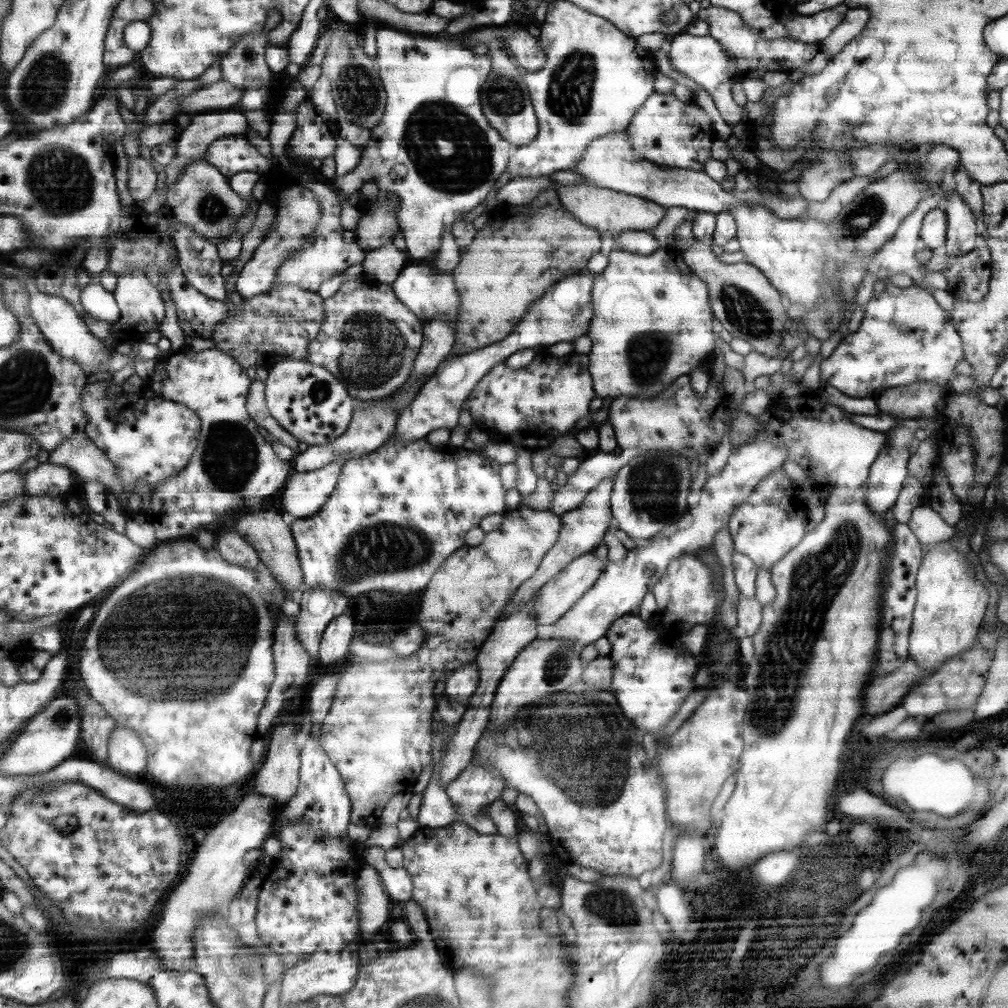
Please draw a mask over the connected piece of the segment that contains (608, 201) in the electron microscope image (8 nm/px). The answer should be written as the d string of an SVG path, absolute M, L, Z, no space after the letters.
M593 184L557 186L560 204L578 217L584 225L599 232L619 234L624 231L652 231L662 220L666 208L638 196L630 196L621 192L598 188Z

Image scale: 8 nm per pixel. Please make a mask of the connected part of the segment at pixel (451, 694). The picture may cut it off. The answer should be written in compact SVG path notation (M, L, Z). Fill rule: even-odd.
M476 660L455 668L445 685L444 698L467 704L479 685L480 671Z

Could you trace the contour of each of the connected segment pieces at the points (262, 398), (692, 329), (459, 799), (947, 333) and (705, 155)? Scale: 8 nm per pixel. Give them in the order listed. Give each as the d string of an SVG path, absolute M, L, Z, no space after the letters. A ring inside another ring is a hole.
M256 380L252 383L251 391L247 394L247 411L256 424L272 434L274 442L279 441L294 450L299 440L271 415L267 407L266 388L266 381Z
M670 246L660 247L648 256L614 247L604 271L594 274L591 290L593 317L587 335L593 342L588 356L598 398L613 400L628 396L641 400L653 399L679 376L690 375L693 369L702 366L700 362L716 348L716 338L712 332L714 316L708 304L706 284L690 266L684 264L680 255L670 250Z
M470 764L462 770L455 779L445 786L446 794L450 797L453 805L457 808L458 818L456 821L475 827L481 835L493 835L498 832L498 826L490 816L483 813L483 808L495 802L504 792L505 780L492 767L480 767Z
M890 283L878 297L873 296L869 300L859 329L854 333L846 333L831 355L821 362L819 384L834 386L852 398L868 397L877 401L888 389L919 381L948 386L953 376L957 376L956 366L964 358L962 336L934 295L915 285L899 289Z
M656 92L639 108L626 129L626 136L634 152L648 162L670 168L704 170L704 164L710 160L715 130L712 118L700 106L692 102L680 102L674 93ZM672 128L676 144L672 144Z

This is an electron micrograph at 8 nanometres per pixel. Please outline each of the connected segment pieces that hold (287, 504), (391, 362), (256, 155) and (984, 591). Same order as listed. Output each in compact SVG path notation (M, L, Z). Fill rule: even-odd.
M340 457L318 470L293 473L280 496L280 511L300 520L318 514L335 492L346 462L346 457Z
M358 279L348 282L343 281L342 286L340 286L340 289L334 296L323 300L323 308L326 309L326 316L324 317L322 328L319 330L317 337L307 344L306 361L324 367L328 372L331 372L340 382L342 382L342 384L344 384L348 394L360 402L389 397L409 380L409 376L413 374L413 368L415 368L415 363L423 348L423 326L425 322L420 317L417 317L415 312L412 311L411 308L408 308L407 305L396 296L395 290L392 289L390 284L378 284L378 282L372 279L368 279L368 282L364 282L364 280L360 282Z
M226 136L212 142L204 152L203 159L215 165L228 179L239 172L266 175L274 169L274 160L258 152L258 149L245 136Z
M944 540L928 548L917 572L917 601L909 634L909 654L920 669L936 672L937 668L953 656L973 647L978 641L980 624L988 604L988 588L976 588L976 576L968 574L968 562L952 544Z

